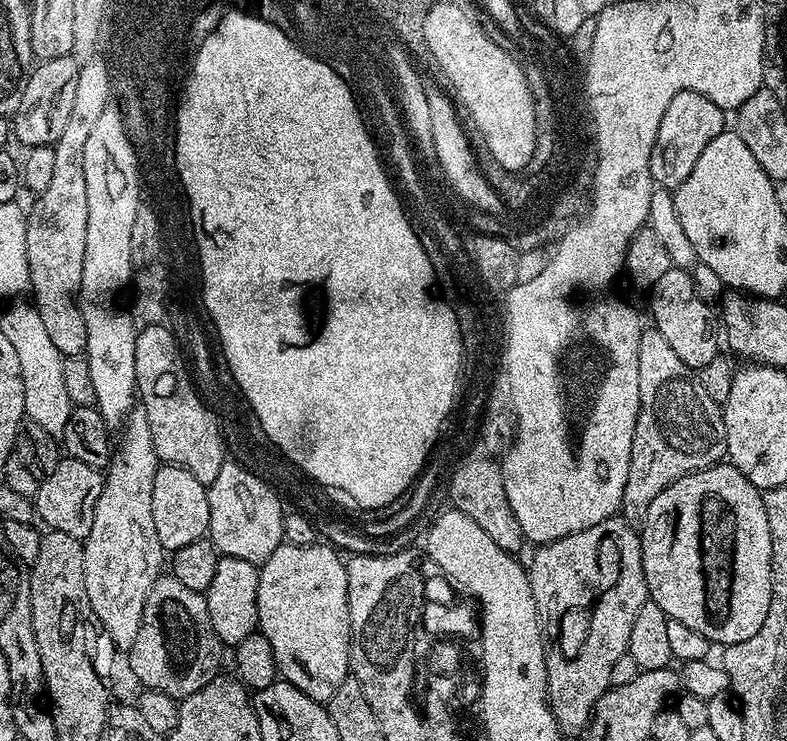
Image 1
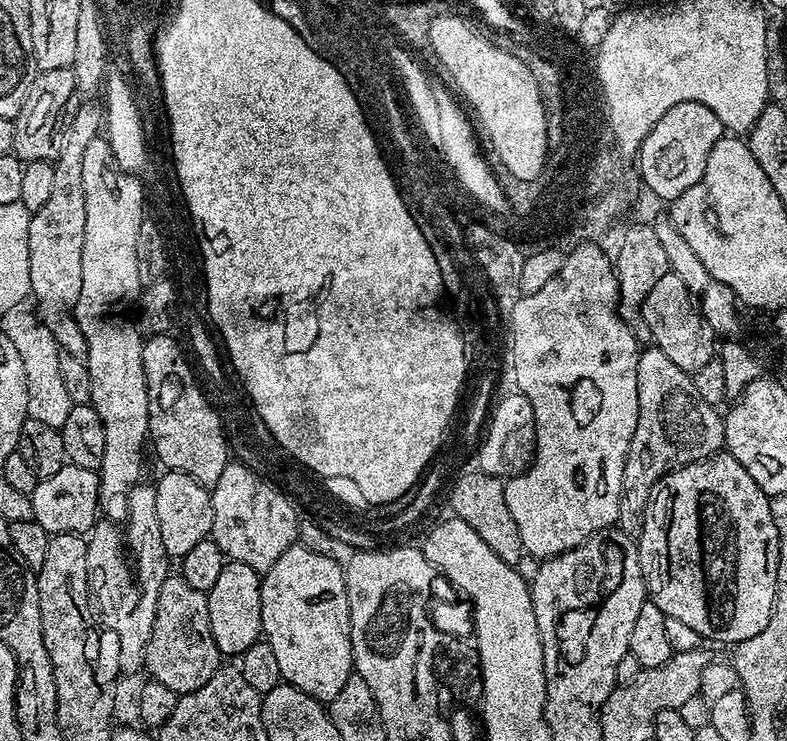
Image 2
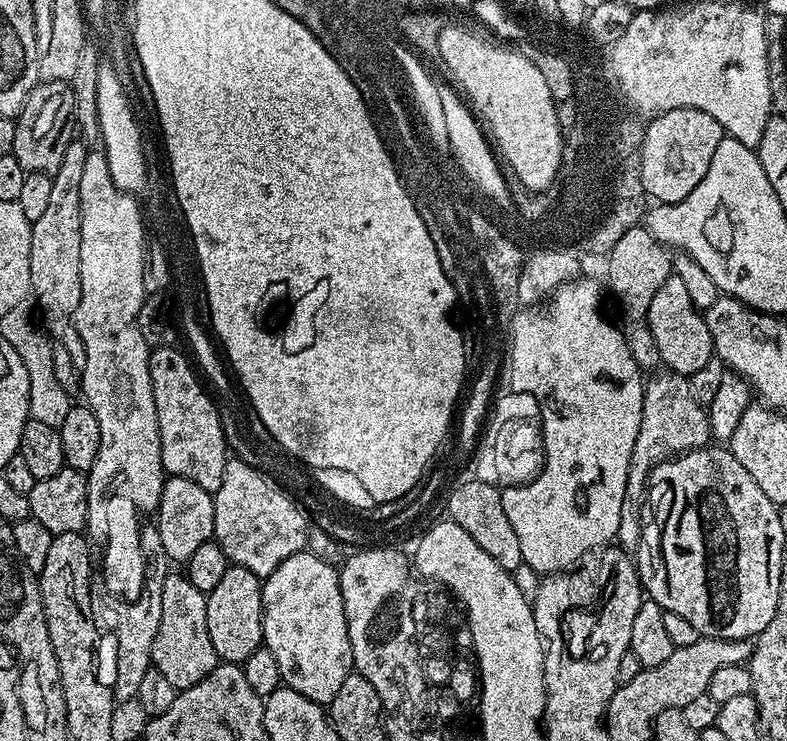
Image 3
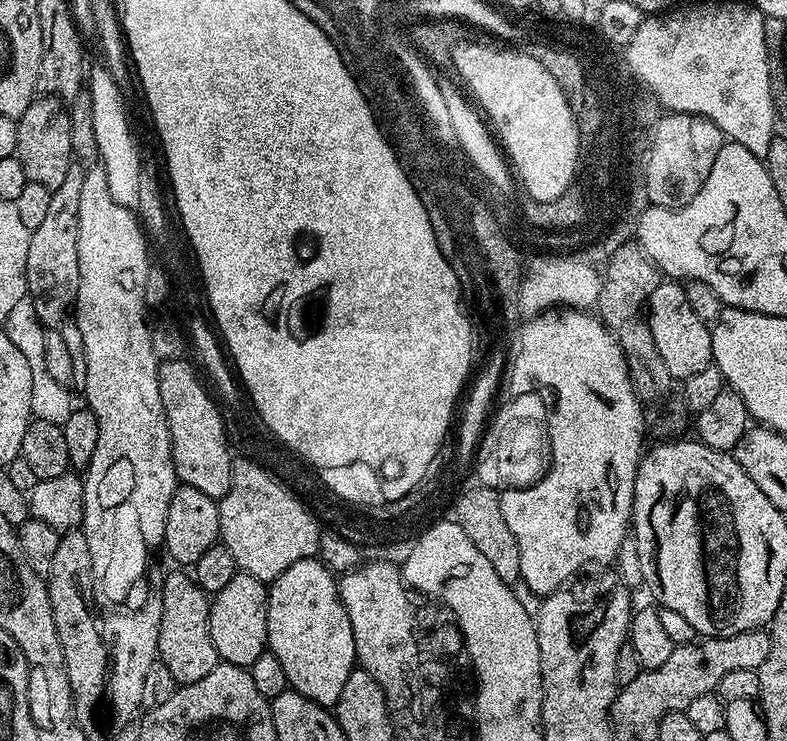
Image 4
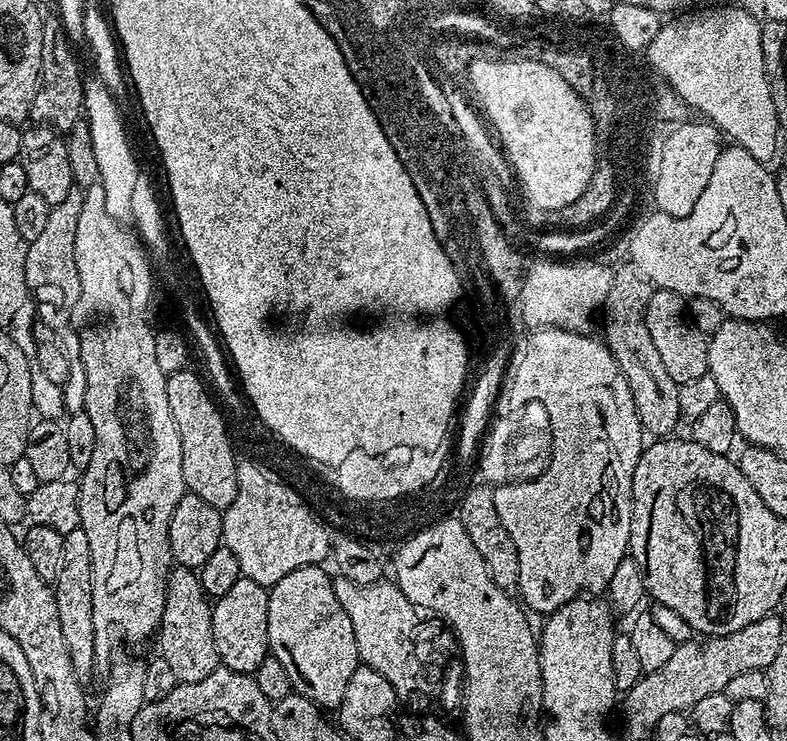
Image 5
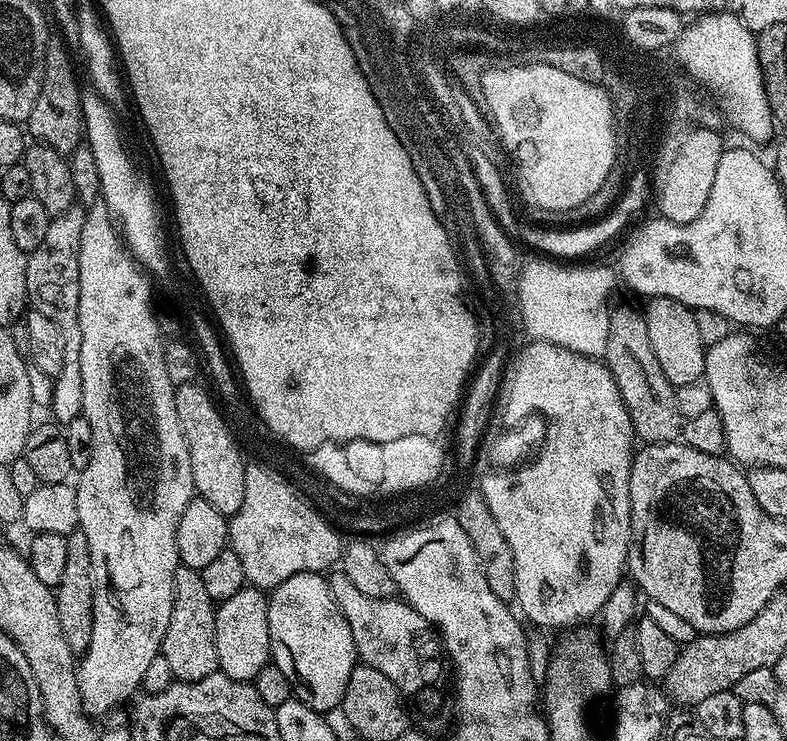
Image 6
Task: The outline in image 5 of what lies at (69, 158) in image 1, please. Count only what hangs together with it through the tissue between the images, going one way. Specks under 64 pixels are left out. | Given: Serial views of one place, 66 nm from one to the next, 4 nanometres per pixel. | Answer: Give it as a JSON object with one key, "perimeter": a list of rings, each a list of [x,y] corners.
{"perimeter":[[[73,186],[70,194],[62,198],[62,202],[51,205],[50,218],[46,222],[46,227],[42,229],[42,235],[27,241],[25,262],[25,282],[29,297],[36,306],[37,317],[46,326],[55,330],[66,354],[66,362],[70,362],[70,374],[66,382],[60,385],[64,410],[68,414],[82,412],[86,406],[86,370],[82,366],[80,335],[74,327],[74,313],[80,293],[78,262],[74,262],[74,234],[82,211],[83,197],[83,191]]]}

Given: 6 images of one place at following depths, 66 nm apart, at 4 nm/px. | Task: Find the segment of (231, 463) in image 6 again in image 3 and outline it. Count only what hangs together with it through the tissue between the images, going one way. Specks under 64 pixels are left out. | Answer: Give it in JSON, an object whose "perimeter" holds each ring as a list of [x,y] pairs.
{"perimeter":[[[176,346],[152,348],[148,354],[154,410],[158,410],[158,434],[162,446],[160,461],[168,476],[190,478],[190,482],[214,494],[218,486],[222,486],[222,474],[230,459],[230,449],[224,439],[217,401],[208,392],[209,397],[204,393],[201,377],[193,361],[187,358]]]}

